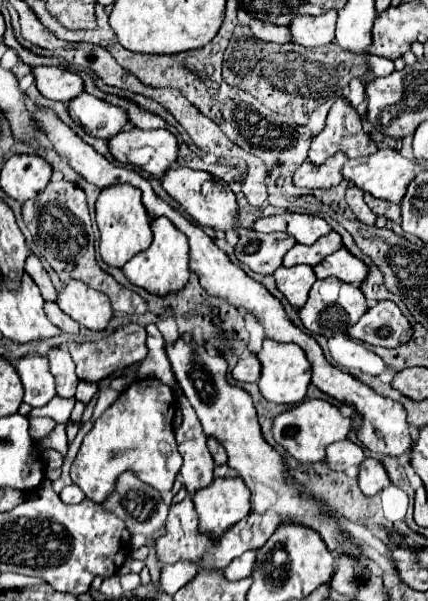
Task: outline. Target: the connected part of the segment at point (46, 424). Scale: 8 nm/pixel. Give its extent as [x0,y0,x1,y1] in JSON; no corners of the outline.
[29,417,57,441]

